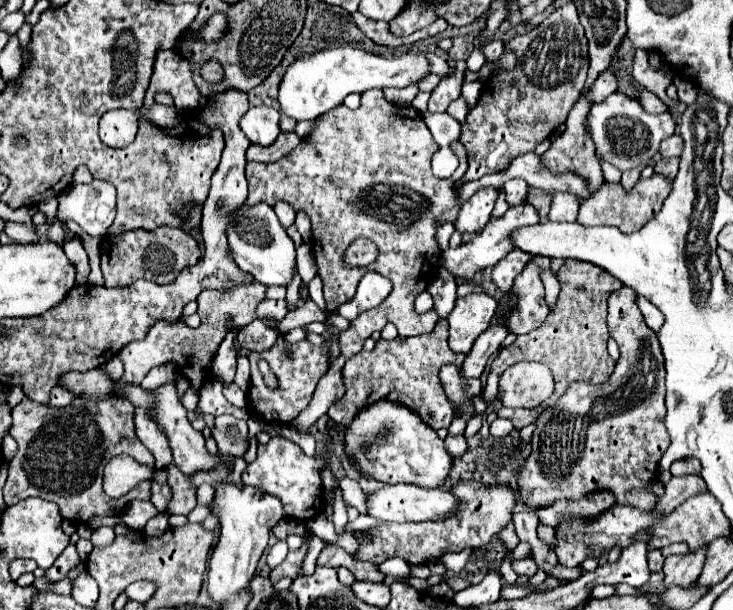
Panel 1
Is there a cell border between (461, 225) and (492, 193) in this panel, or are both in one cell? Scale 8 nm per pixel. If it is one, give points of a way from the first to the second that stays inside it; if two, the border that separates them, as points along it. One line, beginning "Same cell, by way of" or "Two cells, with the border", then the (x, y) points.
Same cell, by way of (486, 198)

